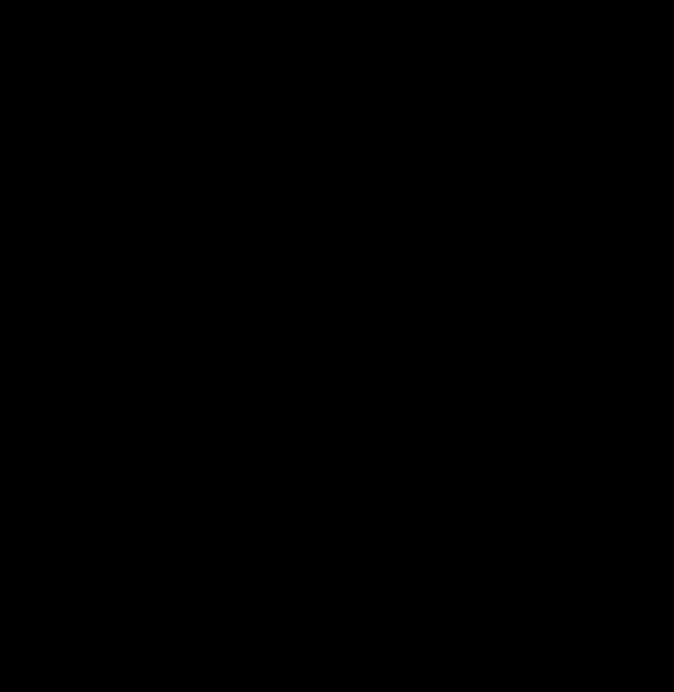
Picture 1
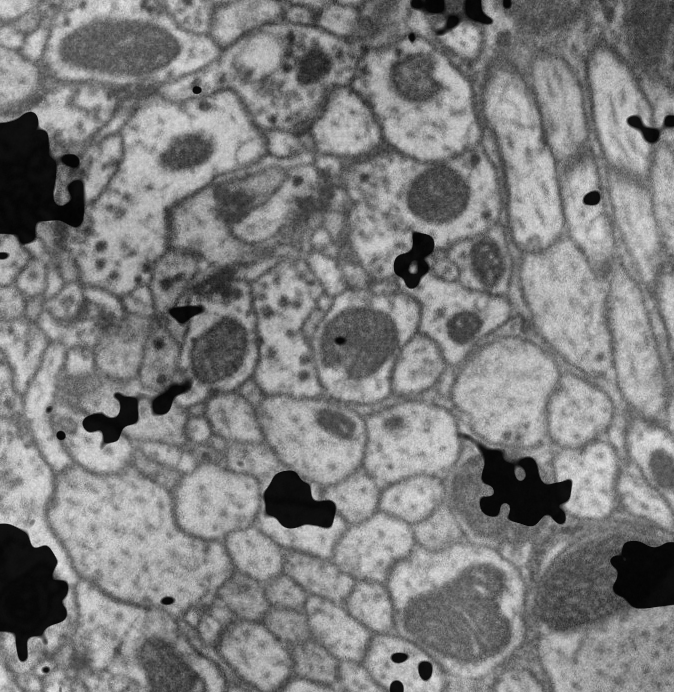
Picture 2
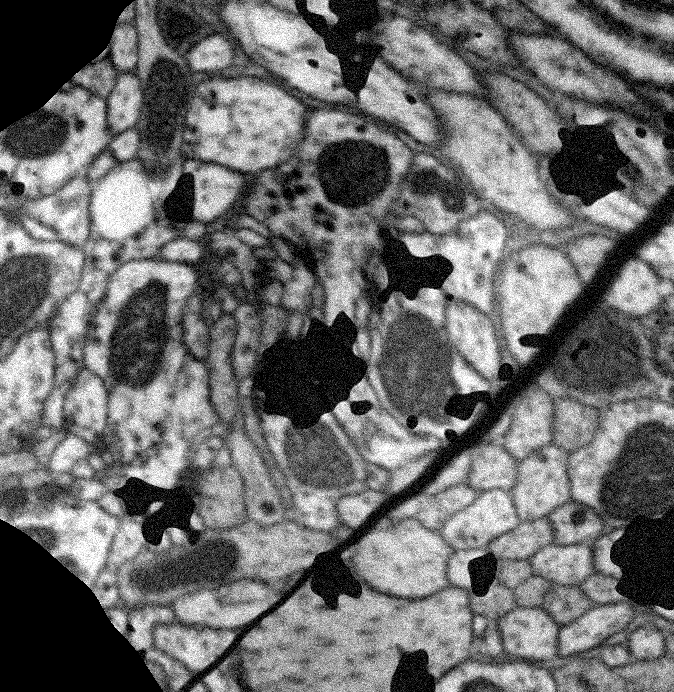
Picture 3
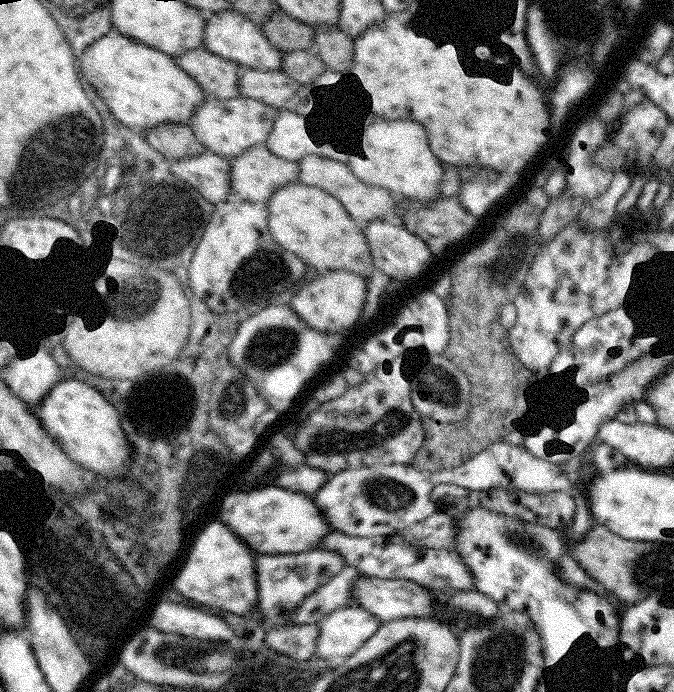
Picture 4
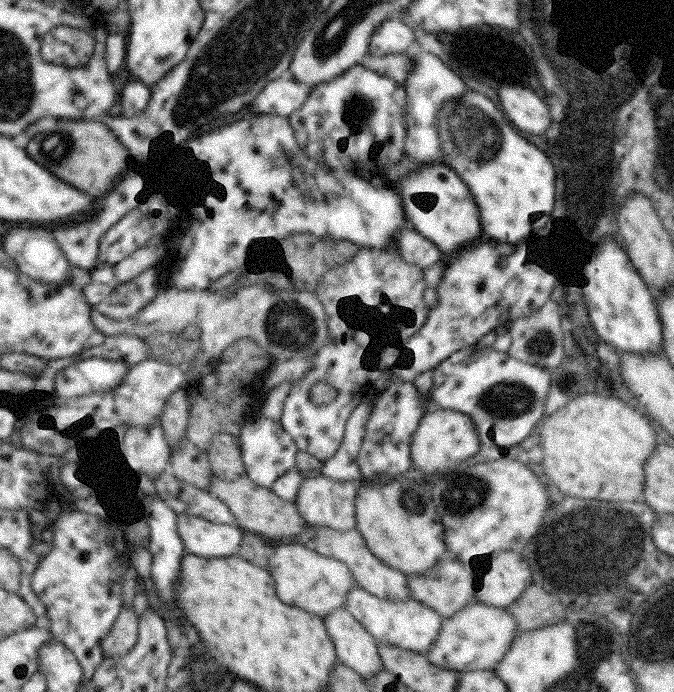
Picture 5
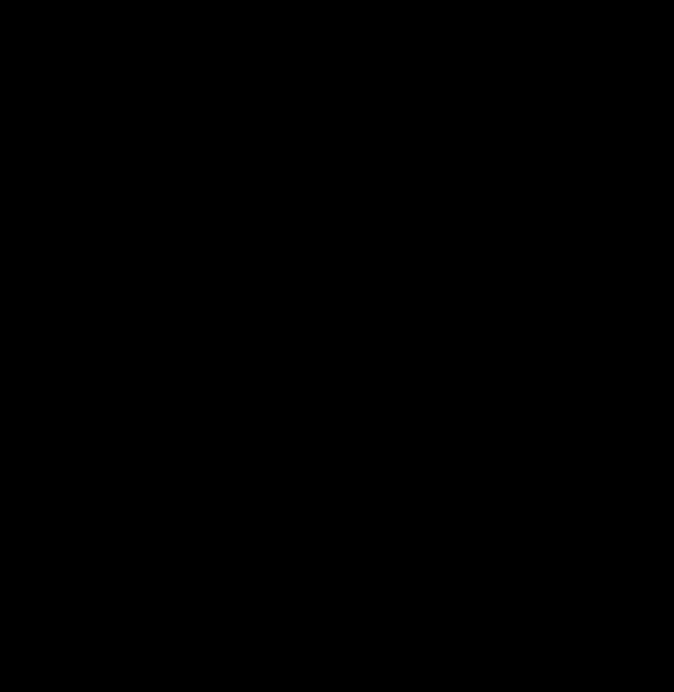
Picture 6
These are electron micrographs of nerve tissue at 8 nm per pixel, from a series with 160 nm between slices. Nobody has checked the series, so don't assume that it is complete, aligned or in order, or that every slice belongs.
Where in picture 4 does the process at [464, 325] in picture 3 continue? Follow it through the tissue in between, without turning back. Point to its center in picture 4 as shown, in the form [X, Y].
[331, 303]

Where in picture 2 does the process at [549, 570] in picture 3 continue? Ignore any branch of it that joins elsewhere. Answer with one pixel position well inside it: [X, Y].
[334, 628]

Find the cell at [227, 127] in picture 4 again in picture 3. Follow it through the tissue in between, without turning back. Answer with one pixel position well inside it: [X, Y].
[542, 486]

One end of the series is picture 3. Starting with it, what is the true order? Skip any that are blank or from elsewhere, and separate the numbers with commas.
3, 2, 5, 4

